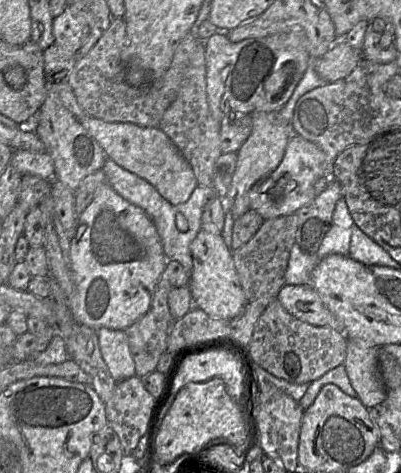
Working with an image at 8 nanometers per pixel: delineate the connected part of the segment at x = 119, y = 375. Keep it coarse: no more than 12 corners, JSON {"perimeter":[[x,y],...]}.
{"perimeter":[[125,331],[96,333],[101,355],[116,383],[135,376]]}

